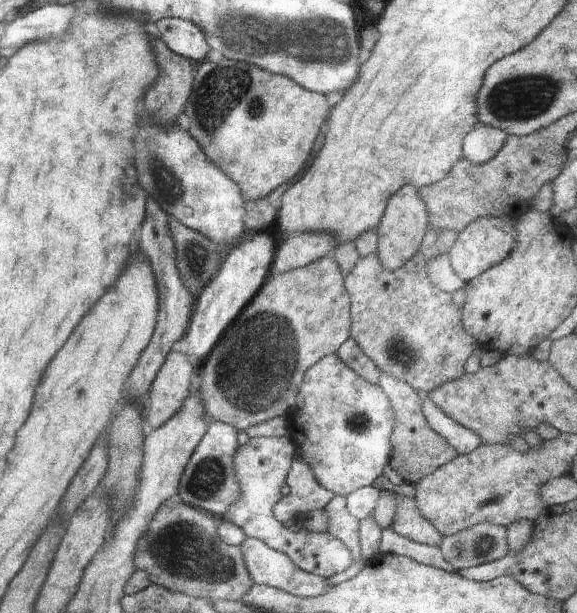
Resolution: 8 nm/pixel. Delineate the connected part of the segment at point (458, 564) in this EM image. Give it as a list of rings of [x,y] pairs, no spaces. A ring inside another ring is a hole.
[[[490,522],[475,523],[455,534],[445,535],[439,547],[455,571],[496,561],[510,552],[506,528]]]

